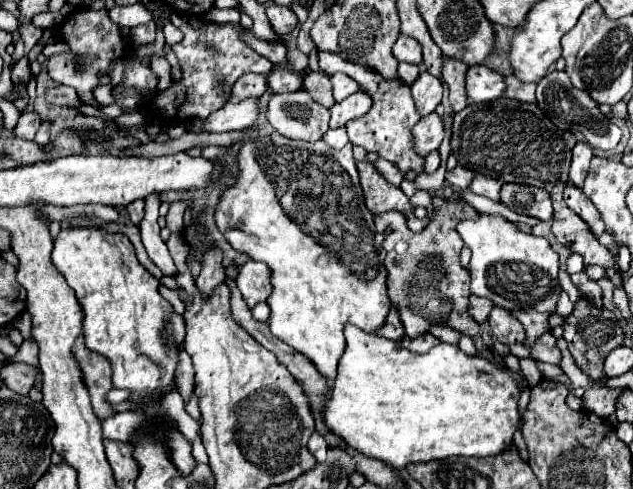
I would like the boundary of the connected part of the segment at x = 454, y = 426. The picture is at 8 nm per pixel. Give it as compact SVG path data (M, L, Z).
M346 327L346 351L338 363L338 377L332 383L332 397L328 403L328 411L324 411L326 425L340 435L350 447L360 451L362 455L380 459L384 463L390 463L394 469L402 469L408 463L422 463L422 461L436 461L436 459L448 459L454 455L464 455L464 457L492 457L500 455L504 449L508 449L514 443L514 433L516 429L522 427L522 417L518 411L518 385L516 381L506 381L504 383L504 369L496 367L492 361L482 359L482 357L470 357L458 349L458 345L450 343L440 343L428 353L410 353L404 347L398 347L396 341L378 337L378 335L366 335L358 327Z

